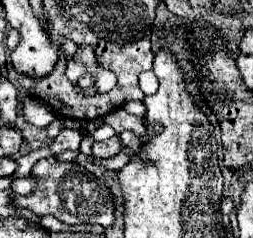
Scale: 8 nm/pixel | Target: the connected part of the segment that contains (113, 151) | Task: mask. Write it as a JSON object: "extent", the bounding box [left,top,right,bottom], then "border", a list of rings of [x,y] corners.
{"extent":[93,135,121,157],"border":[[[113,135],[107,141],[97,141],[93,145],[93,155],[95,157],[113,157],[119,153],[119,149],[121,149],[121,139],[119,139],[119,135]]]}

